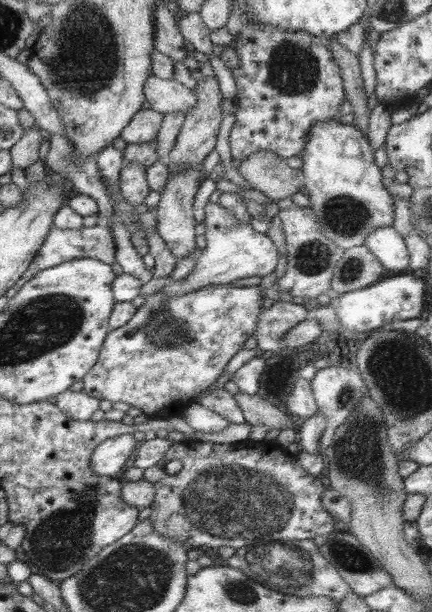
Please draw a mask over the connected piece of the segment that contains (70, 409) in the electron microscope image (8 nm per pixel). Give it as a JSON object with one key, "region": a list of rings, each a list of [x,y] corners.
{"region":[[[79,387],[60,392],[55,399],[55,406],[73,420],[89,420],[89,416],[98,409],[99,399],[89,396]]]}

